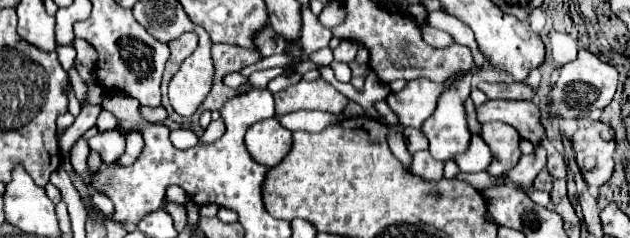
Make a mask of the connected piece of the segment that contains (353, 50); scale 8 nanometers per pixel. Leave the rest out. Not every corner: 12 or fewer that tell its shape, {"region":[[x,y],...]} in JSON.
{"region":[[342,40],[333,51],[335,61],[353,61],[358,43]]}

